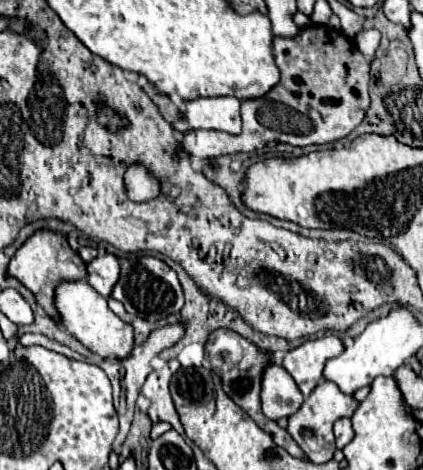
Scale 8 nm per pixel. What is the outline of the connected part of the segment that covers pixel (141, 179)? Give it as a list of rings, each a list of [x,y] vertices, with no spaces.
[[[143,163],[129,165],[123,175],[123,181],[129,199],[133,199],[135,203],[145,203],[161,195],[161,181]]]

